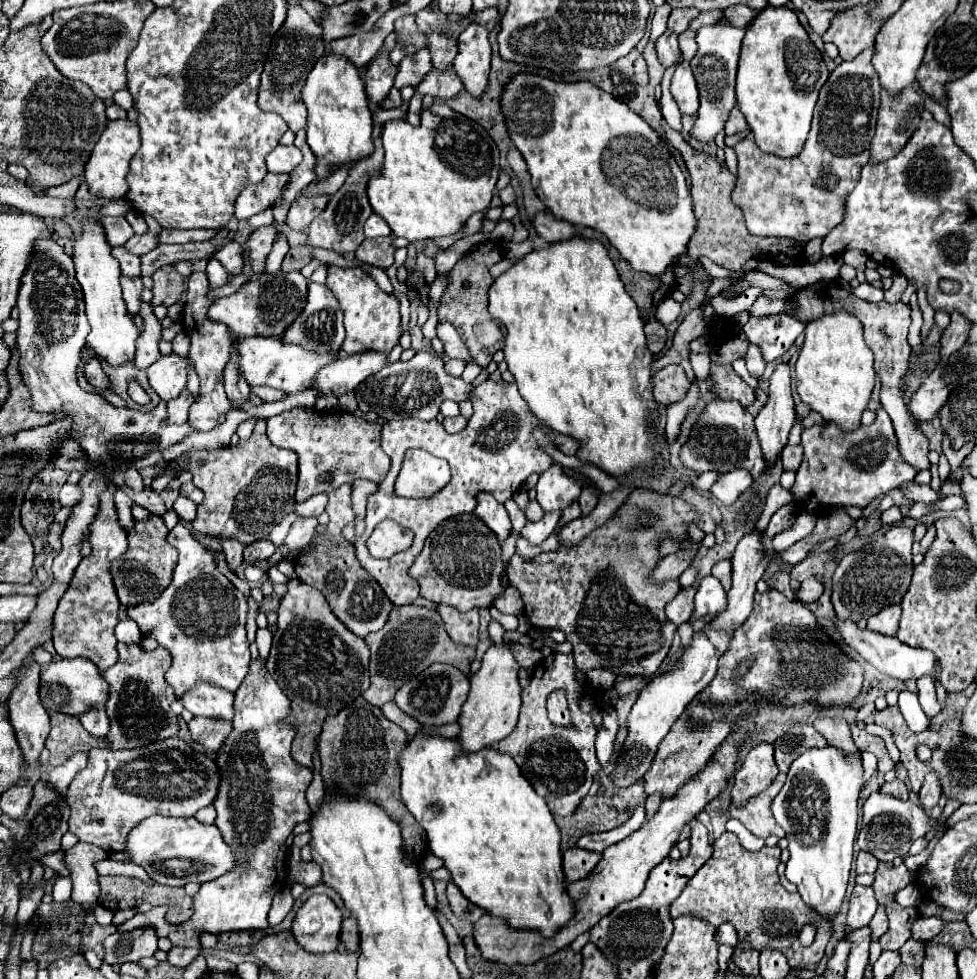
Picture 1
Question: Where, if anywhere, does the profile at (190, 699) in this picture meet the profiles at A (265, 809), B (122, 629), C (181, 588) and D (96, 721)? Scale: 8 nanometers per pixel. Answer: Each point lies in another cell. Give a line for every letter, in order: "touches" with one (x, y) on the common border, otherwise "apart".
A: touches (233, 706)
B: apart
C: touches (209, 682)
D: apart

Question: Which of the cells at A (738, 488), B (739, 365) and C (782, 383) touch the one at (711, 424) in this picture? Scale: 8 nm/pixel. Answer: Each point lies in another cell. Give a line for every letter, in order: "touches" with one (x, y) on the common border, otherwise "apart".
A: touches (741, 468)
B: apart
C: touches (759, 444)

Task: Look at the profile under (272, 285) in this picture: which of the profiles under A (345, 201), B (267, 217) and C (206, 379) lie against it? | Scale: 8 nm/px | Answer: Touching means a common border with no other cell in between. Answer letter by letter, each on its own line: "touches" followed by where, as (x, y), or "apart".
A: touches (289, 271)
B: apart
C: touches (220, 323)

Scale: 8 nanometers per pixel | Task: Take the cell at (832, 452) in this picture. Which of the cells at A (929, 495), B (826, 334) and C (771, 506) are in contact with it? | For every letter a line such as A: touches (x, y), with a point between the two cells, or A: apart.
A: touches (906, 482)
B: touches (841, 429)
C: touches (792, 495)

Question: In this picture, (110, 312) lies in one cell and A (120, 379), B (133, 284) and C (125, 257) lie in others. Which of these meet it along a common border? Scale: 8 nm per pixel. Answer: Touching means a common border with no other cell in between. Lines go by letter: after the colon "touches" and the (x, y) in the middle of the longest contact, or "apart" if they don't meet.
A: touches (114, 366)
B: touches (121, 294)
C: touches (117, 260)

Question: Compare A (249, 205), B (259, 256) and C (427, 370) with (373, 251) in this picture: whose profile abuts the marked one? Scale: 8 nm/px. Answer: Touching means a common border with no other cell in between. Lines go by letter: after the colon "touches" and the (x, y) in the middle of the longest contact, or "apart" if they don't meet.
A: apart
B: apart
C: apart

